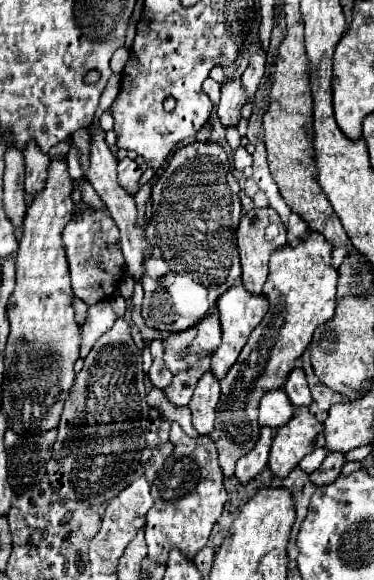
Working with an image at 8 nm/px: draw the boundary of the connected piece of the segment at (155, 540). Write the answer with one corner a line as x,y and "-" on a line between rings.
173,422
169,440
175,444
175,450
151,484
151,496
155,504
147,512
145,524
145,540
149,548
147,558
155,564
165,564
171,548
179,548
185,558
193,560
195,554
207,544
209,534
227,500
227,492
223,486
225,476
217,462
217,450
213,448
209,436
191,438
177,422

